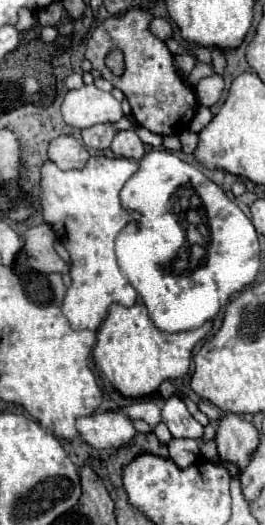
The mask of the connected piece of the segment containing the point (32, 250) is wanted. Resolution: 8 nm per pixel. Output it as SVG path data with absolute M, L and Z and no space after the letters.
M49 223L29 227L25 233L25 253L29 265L39 273L69 273L69 263L63 261L53 249L55 233Z

